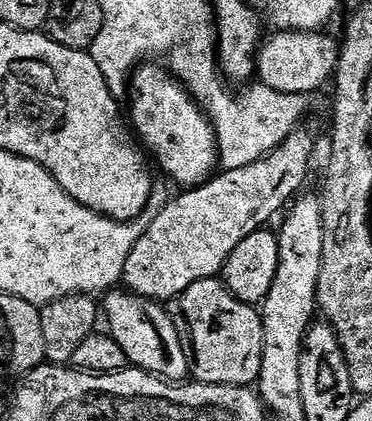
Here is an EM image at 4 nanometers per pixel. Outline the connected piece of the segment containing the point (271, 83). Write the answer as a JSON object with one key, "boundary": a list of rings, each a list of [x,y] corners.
{"boundary":[[[298,30],[296,32],[277,32],[272,36],[266,37],[262,41],[257,52],[256,77],[260,85],[271,88],[275,92],[284,94],[303,94],[313,96],[316,90],[321,90],[332,83],[337,73],[337,52],[339,49],[338,39],[328,38],[325,32],[310,32],[308,30]]]}

